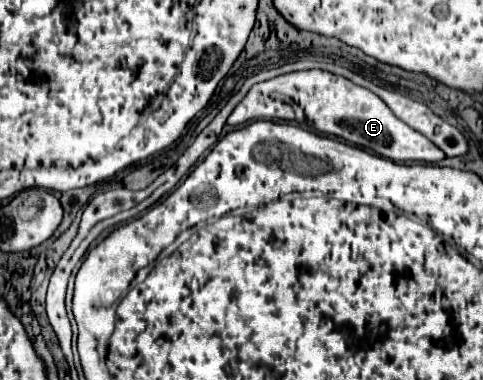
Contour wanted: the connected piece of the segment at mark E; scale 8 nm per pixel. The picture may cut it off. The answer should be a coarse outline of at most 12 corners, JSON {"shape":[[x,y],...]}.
{"shape":[[325,70],[255,84],[227,124],[285,120],[395,162],[445,154]]}

